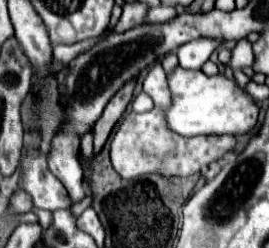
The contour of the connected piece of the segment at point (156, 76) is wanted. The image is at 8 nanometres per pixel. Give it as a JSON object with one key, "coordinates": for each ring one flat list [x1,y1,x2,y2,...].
{"coordinates":[[156,61,144,79,144,91,152,97,154,109,148,113,130,113,120,123,112,143,110,143,110,159,116,173,124,179,134,179,146,173,160,173,160,175,176,175,188,177,200,173,202,167,218,163,226,153,236,149,236,137,232,135,206,135,206,137,182,137,168,129,164,123,164,109,172,105,172,95,168,89,166,73]]}

